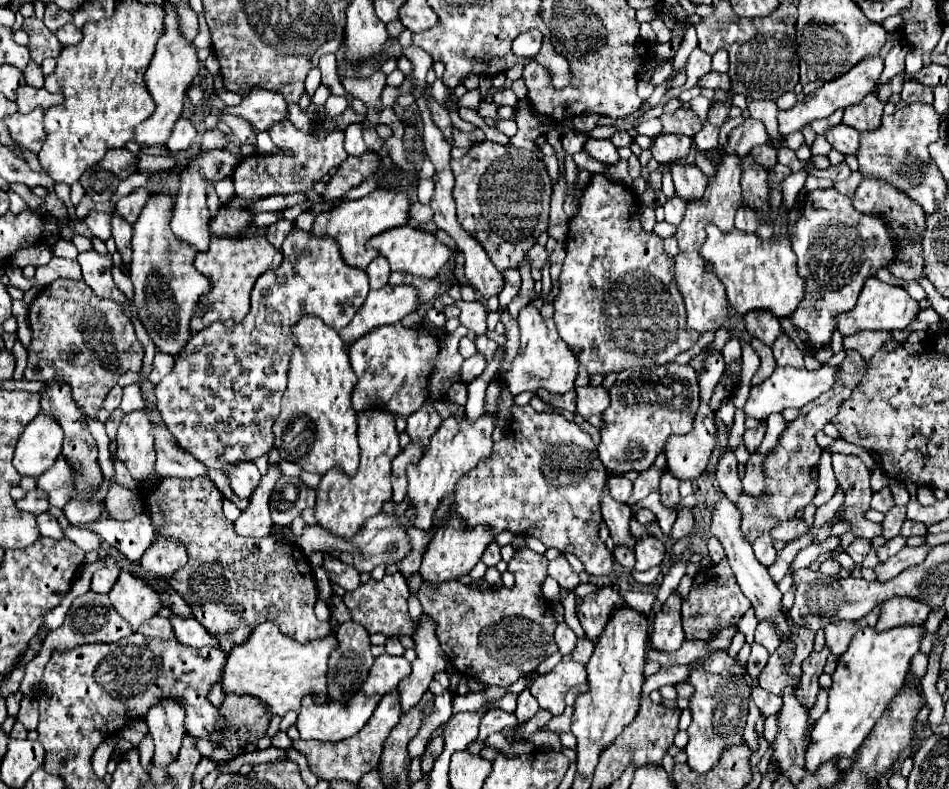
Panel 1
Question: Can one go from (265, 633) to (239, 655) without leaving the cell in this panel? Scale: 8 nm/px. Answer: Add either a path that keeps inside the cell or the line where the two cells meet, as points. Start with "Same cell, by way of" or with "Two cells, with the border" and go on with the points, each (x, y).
Same cell, by way of (254, 647)

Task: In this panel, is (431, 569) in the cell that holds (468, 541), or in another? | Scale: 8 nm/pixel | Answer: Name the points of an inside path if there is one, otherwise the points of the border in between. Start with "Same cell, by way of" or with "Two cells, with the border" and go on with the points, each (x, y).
Same cell, by way of (435, 567)

